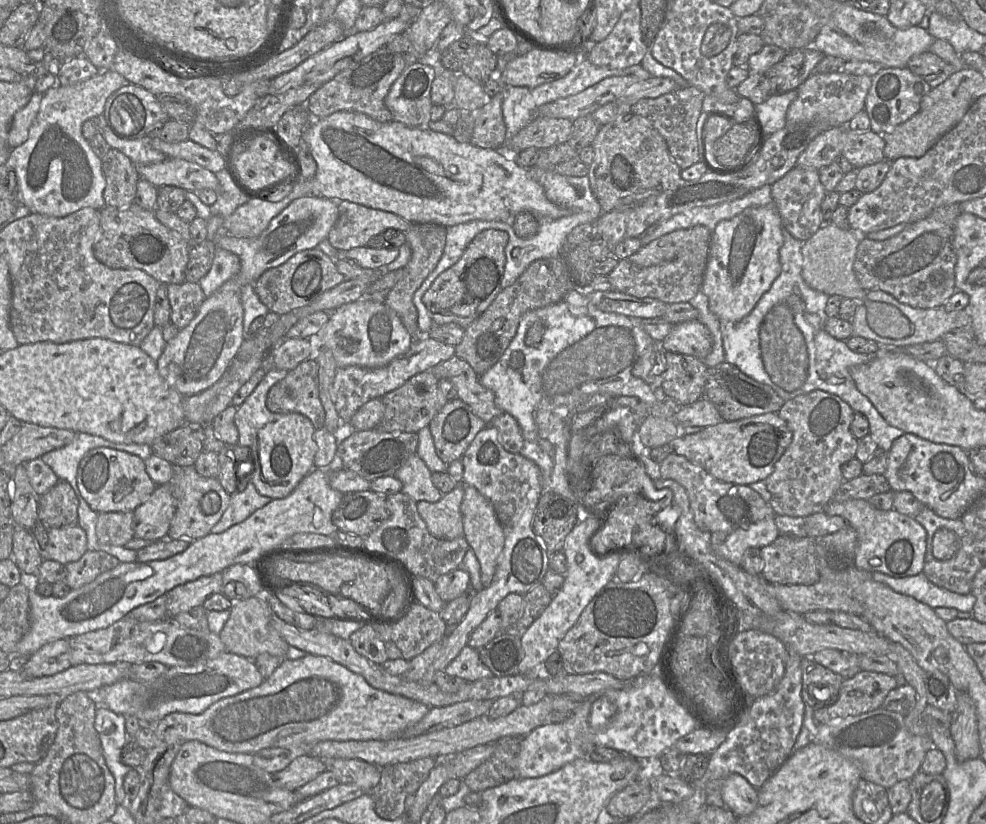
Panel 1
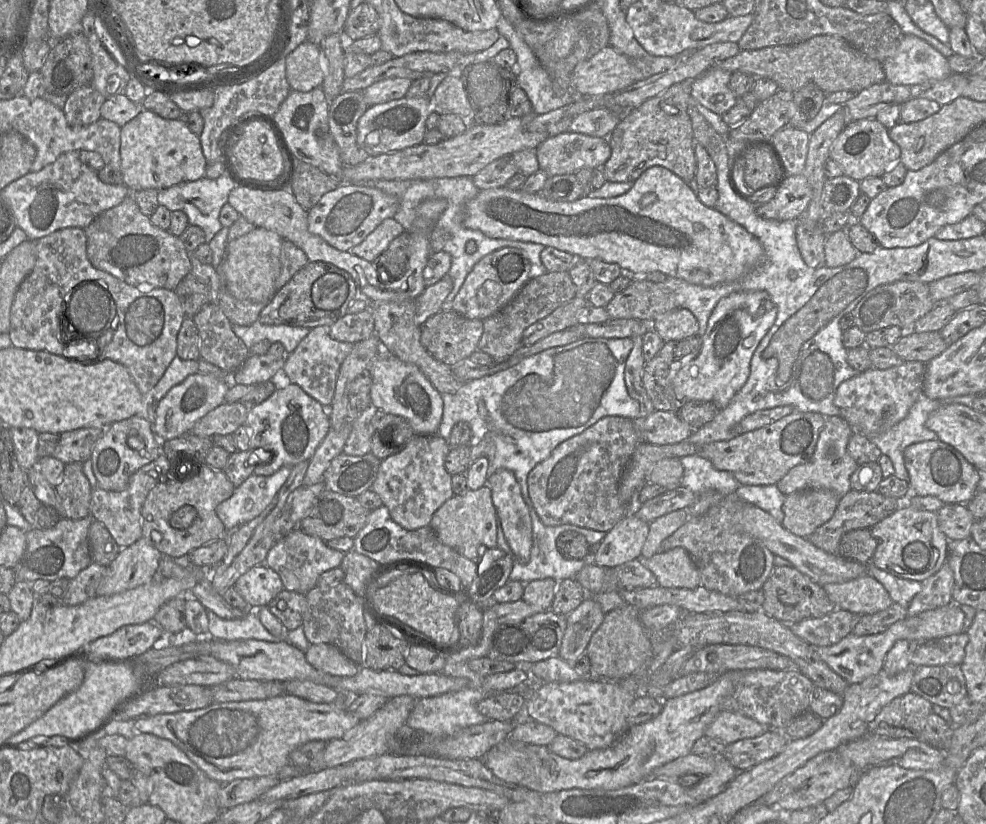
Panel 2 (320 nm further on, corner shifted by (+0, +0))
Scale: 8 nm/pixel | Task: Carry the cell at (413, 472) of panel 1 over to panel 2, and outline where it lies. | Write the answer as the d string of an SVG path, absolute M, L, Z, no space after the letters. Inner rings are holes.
M418 434L412 437L397 453L381 461L378 474L370 489L376 492L391 514L392 519L407 530L429 526L434 513L455 494L452 489L451 477L444 466L445 457L449 452L448 441L439 435Z

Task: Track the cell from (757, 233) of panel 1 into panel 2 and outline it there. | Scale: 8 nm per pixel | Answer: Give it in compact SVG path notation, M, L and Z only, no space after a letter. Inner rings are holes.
M764 290L739 291L722 298L713 309L699 349L671 369L671 384L678 399L707 401L719 409L728 406L744 386L753 353L775 322L777 307Z

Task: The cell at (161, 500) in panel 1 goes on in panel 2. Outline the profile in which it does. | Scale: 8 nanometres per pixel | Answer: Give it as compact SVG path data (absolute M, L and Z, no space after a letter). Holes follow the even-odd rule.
M143 537L122 548L106 567L96 595L121 593L152 581L158 575L162 554Z

